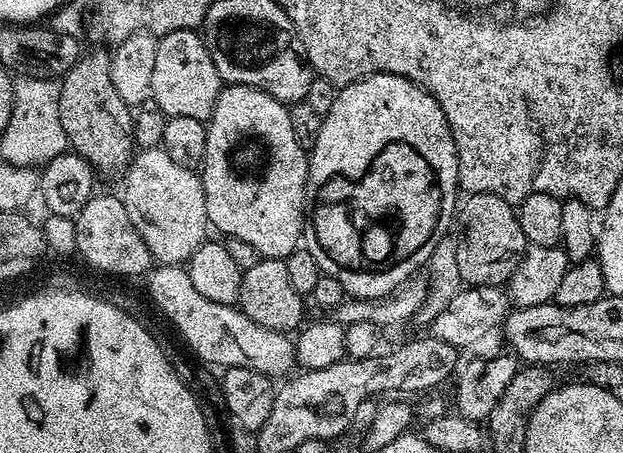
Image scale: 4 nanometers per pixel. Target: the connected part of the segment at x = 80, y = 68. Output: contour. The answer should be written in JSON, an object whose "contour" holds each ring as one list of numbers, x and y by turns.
{"contour":[[101,50,82,53,81,59,60,79,59,120,67,132,72,153,86,158,94,171,124,171,133,161,133,110,111,84,111,57]]}

